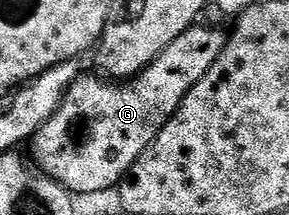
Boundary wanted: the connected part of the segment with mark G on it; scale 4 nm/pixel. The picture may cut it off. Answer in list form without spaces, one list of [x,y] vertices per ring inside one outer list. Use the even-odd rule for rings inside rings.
[[[195,24],[176,36],[176,40],[172,40],[172,44],[168,44],[168,48],[164,48],[164,52],[160,52],[160,56],[156,56],[148,68],[129,80],[107,80],[97,73],[79,73],[78,79],[68,88],[60,108],[56,108],[54,115],[34,133],[29,143],[28,150],[31,150],[29,153],[34,165],[50,178],[56,179],[74,196],[113,191],[126,177],[132,164],[136,164],[138,157],[150,147],[152,140],[156,140],[164,124],[168,124],[171,116],[178,111],[184,96],[188,96],[200,76],[204,76],[204,72],[216,64],[216,56],[224,52],[227,35],[202,25]]]

